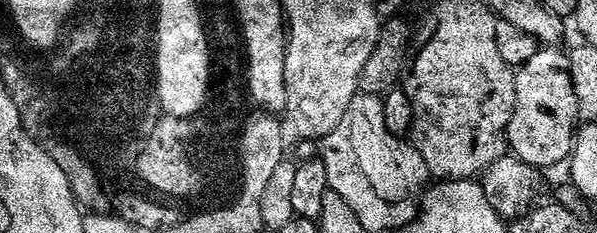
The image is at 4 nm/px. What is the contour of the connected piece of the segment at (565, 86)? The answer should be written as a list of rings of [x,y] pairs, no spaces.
[[[539,47],[527,63],[515,69],[515,107],[505,128],[505,139],[512,156],[534,167],[562,164],[573,151],[575,130],[579,125],[569,59],[559,50]]]

